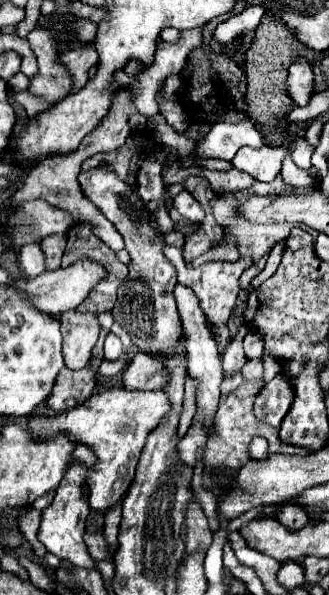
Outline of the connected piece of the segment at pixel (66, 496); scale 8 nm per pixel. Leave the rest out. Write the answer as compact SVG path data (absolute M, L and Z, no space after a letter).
M75 464L65 472L59 488L55 490L53 502L41 512L41 526L39 526L39 532L37 532L37 540L47 548L47 552L55 554L61 560L67 560L67 562L71 562L75 566L81 566L81 568L99 570L95 566L95 562L91 560L91 556L85 548L85 542L83 542L85 520L89 516L87 496L83 494L83 486L85 486L83 476L85 474L87 474L87 466L83 466L83 464Z

